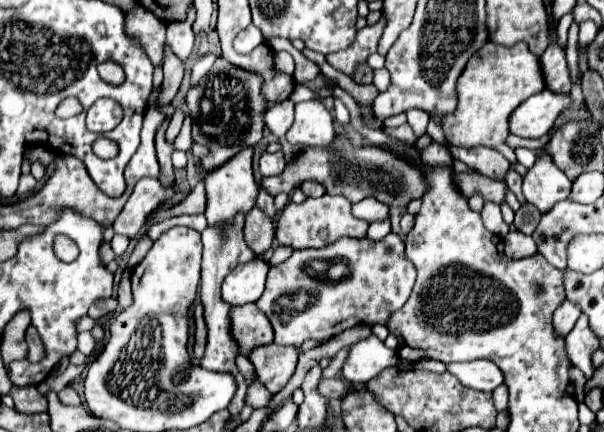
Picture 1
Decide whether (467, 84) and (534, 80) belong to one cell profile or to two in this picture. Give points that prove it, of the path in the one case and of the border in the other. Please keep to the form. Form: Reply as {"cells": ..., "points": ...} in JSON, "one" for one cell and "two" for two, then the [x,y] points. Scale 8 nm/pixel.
{"cells":"one","points":[[478,89],[491,76]]}

